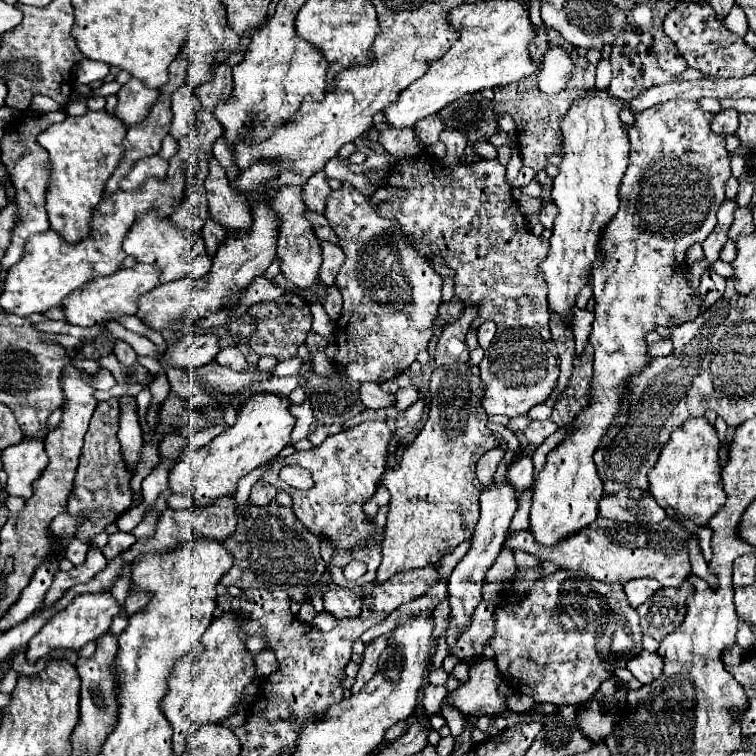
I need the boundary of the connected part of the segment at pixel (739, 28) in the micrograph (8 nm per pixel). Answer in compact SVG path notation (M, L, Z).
M734 5L734 7L732 7L732 11L730 11L730 13L728 13L728 17L724 19L724 25L726 25L726 29L728 29L728 31L736 33L736 35L738 35L738 37L742 37L742 39L744 39L746 31L748 31L748 23L746 23L744 11L742 11L738 5Z

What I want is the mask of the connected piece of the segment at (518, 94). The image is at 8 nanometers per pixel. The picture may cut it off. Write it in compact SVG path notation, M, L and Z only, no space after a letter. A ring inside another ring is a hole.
M524 77L524 81L516 81L512 85L504 85L504 87L496 87L494 89L494 109L496 109L496 117L500 115L510 115L516 121L516 135L518 135L518 149L520 149L520 157L522 163L532 167L534 171L540 171L546 167L546 157L552 153L558 153L560 149L560 121L564 119L566 111L570 109L570 105L574 103L574 99L578 97L578 93L584 93L582 89L578 91L576 87L568 87L570 91L564 91L564 95L554 95L548 97L538 89L538 81L536 77Z

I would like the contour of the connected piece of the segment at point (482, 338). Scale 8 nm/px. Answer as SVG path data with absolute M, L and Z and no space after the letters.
M492 321L482 323L480 329L478 329L478 345L480 345L482 349L488 349L488 345L490 345L490 341L492 341L494 333L496 333L496 325L494 325Z

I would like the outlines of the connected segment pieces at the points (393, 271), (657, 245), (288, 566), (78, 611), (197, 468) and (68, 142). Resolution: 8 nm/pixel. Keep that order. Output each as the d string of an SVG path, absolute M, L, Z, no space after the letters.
M344 183L338 191L332 191L326 201L324 217L338 235L346 261L338 271L336 287L344 297L342 317L336 321L336 371L350 381L384 383L404 373L416 359L418 351L424 351L432 337L432 325L438 317L442 297L442 277L428 265L424 257L402 237L400 225L392 219L378 215L378 205L372 205L370 197Z
M670 101L656 105L642 113L636 113L634 127L628 129L630 141L630 163L620 185L620 209L608 229L604 229L600 253L606 255L606 261L596 265L592 271L594 287L594 323L590 333L590 345L594 347L594 379L592 379L592 403L572 421L570 435L554 451L548 453L544 469L536 475L532 485L532 505L530 505L530 531L536 543L544 547L554 547L558 541L576 535L580 529L588 527L598 517L598 501L602 497L602 481L594 465L594 449L598 449L600 439L606 435L612 425L622 395L628 387L622 387L622 379L628 375L642 373L650 357L646 355L644 335L654 331L656 325L670 327L676 321L692 321L700 315L698 307L700 297L692 295L692 289L686 281L686 249L692 243L702 243L712 229L716 227L716 211L722 205L724 185L730 173L730 159L724 147L724 137L710 131L714 115L702 111L696 101Z
M272 501L268 507L254 507L254 505L250 505L248 511L250 511L250 515L246 519L242 519L240 511L238 511L236 533L230 535L228 539L224 539L224 547L234 555L234 565L222 577L222 583L226 587L236 585L240 589L268 589L268 591L288 589L288 587L320 585L320 581L324 577L324 571L326 571L326 563L320 557L320 541L318 541L316 535L306 531L306 527L300 525L300 521L296 521L296 515L292 513L292 509L278 507Z
M84 593L84 597L76 597L76 601L72 601L72 605L68 605L68 609L64 609L64 613L56 613L56 617L52 617L52 621L46 621L46 625L40 629L40 633L36 633L36 637L32 637L32 641L28 643L26 659L30 663L36 663L40 657L48 655L50 651L56 651L56 649L80 651L90 639L98 639L100 635L104 635L108 631L112 619L118 613L120 613L120 605L112 597L112 593Z
M254 393L238 409L238 419L232 427L216 435L208 445L184 453L170 471L172 493L192 493L194 505L212 505L222 495L232 495L238 481L252 469L274 459L288 443L296 425L290 413L292 401L278 393Z
M86 111L84 115L78 115L78 117L66 115L66 121L54 123L38 135L38 145L48 151L48 163L50 163L50 181L48 181L48 199L46 199L50 225L68 243L78 243L88 235L86 223L90 227L94 209L100 203L102 193L106 189L106 181L124 155L124 147L122 147L124 135L126 135L126 125L118 117L106 111Z

